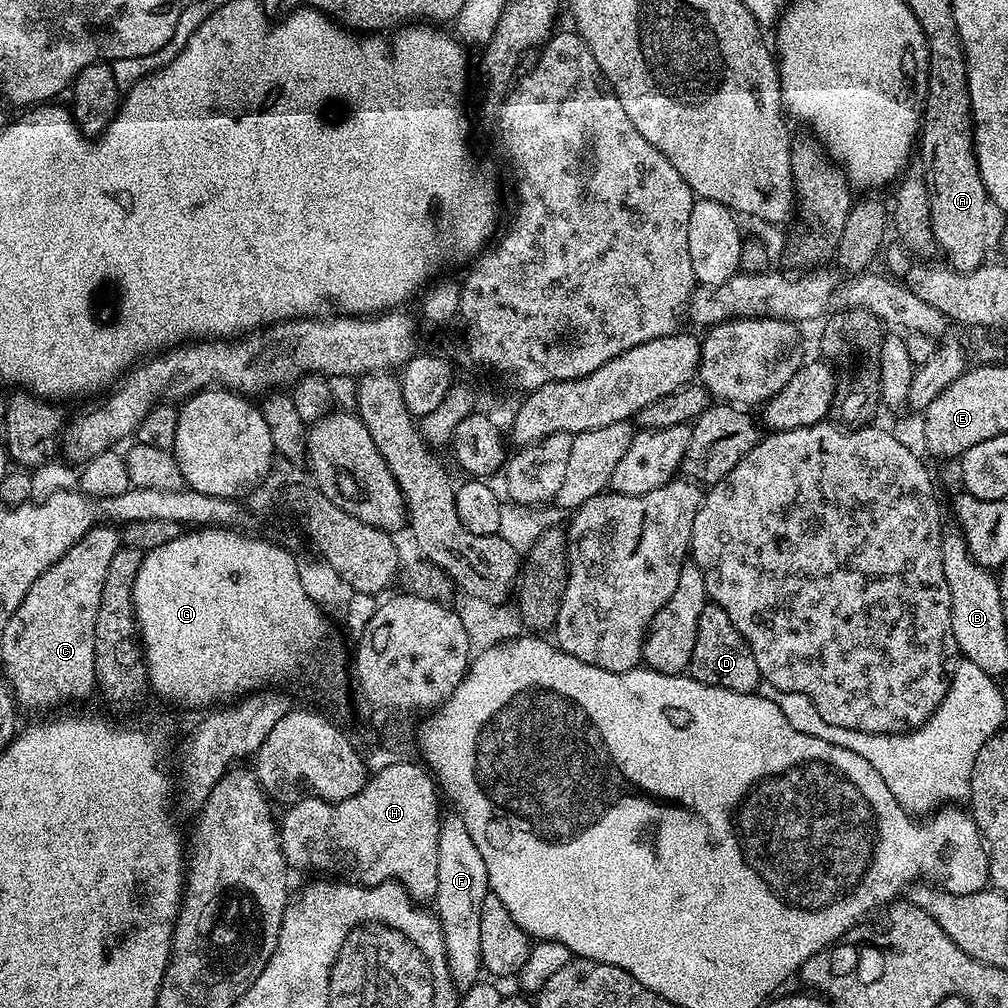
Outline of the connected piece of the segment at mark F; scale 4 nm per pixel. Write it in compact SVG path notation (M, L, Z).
M458 814L445 815L440 821L440 837L438 838L438 890L434 901L434 912L440 922L440 929L444 935L444 945L446 946L446 958L448 959L448 973L452 975L452 982L457 989L467 990L472 984L479 981L482 976L482 965L480 955L482 954L482 906L485 898L490 894L488 887L488 874L486 872L486 862L482 860L482 854L478 854L478 846L474 846L474 838L470 838L470 830L466 830L466 822Z

